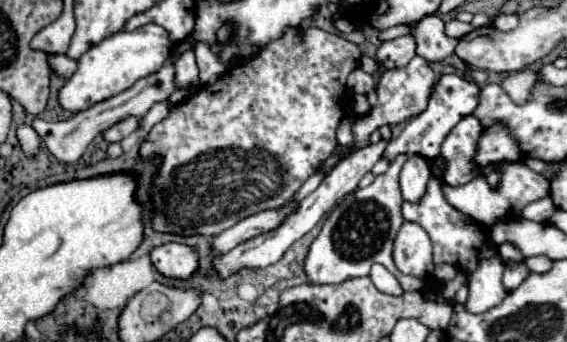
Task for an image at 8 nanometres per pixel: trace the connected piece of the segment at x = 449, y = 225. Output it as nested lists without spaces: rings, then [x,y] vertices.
[[[432,174],[430,184],[418,202],[402,202],[402,216],[408,222],[420,224],[432,244],[434,244],[434,264],[452,264],[456,270],[462,272],[474,272],[482,260],[490,260],[490,256],[496,254],[496,244],[490,240],[488,230],[484,230],[478,222],[470,220],[470,216],[458,212],[454,206],[448,204],[444,192],[442,192],[442,180]]]

